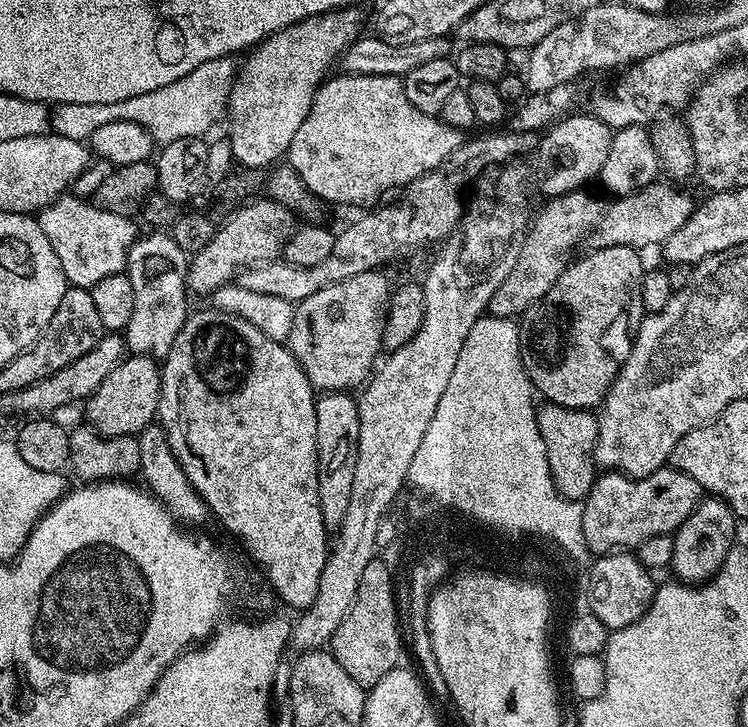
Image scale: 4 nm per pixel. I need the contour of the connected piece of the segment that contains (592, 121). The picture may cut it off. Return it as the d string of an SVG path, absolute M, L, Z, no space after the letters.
M569 114L563 120L557 120L539 137L534 153L536 180L545 192L545 197L565 196L567 192L583 189L591 180L595 181L599 177L602 162L606 162L613 129L608 128L606 122L602 122L597 116L576 115Z

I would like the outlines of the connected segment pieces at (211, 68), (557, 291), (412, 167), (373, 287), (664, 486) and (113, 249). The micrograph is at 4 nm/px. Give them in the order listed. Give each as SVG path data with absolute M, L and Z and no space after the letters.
M223 56L202 62L202 66L194 66L190 74L170 82L168 86L158 86L158 90L150 90L150 94L138 94L134 98L126 98L113 104L57 104L50 112L50 128L55 135L74 138L84 142L91 137L98 126L106 126L106 122L134 122L151 134L157 145L163 146L178 138L207 137L207 132L226 116L228 95L232 84L236 81L238 64L232 56Z
M630 246L598 248L589 251L589 253L589 256L584 256L581 260L579 258L573 259L568 267L564 269L564 273L558 278L558 282L554 282L554 286L550 286L548 293L538 302L534 302L531 308L525 310L523 316L519 317L518 320L520 330L520 359L524 361L524 369L533 389L539 395L541 392L545 396L543 399L547 403L585 410L592 410L597 406L603 405L604 398L608 395L609 386L615 382L616 376L620 372L620 367L624 365L625 358L630 354L634 329L639 325L642 317L645 315L644 303L642 302L642 282L644 281L646 265L640 261L641 253Z
M351 74L333 75L331 78L325 79L321 84L314 102L310 106L310 114L306 114L306 118L302 122L302 126L298 126L298 134L294 134L294 142L290 142L286 153L287 163L298 174L298 178L305 184L311 192L319 196L321 200L332 204L368 204L364 206L372 206L377 202L383 201L387 192L395 193L397 190L403 189L409 184L413 184L420 176L425 176L430 170L437 168L442 162L446 162L446 158L450 158L450 154L454 154L454 150L458 150L458 146L462 146L466 139L465 133L459 128L445 124L439 115L431 116L422 110L418 110L414 106L410 106L410 98L406 98L406 90L404 89L404 81L398 76L383 76L382 74Z
M373 270L358 274L354 278L346 278L342 282L334 282L330 286L322 286L322 290L310 294L310 298L295 305L286 346L302 366L313 389L321 393L343 392L352 390L355 384L363 385L369 379L377 363L376 355L382 351L386 305L393 291L394 284L388 281L384 270Z
M665 466L649 476L630 477L622 472L605 471L597 475L590 494L582 503L582 534L589 549L635 550L654 534L672 534L702 499L702 489L694 478Z
M75 194L59 196L53 204L41 208L38 219L42 234L50 238L50 246L54 246L54 254L58 254L58 262L62 262L68 283L74 288L91 290L102 278L125 271L130 246L138 239L129 217L93 206Z

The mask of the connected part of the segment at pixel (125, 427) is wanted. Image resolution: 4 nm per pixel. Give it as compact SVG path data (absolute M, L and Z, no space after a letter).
M128 354L125 357L82 404L87 427L99 436L136 436L157 419L160 410L161 365L150 356Z

